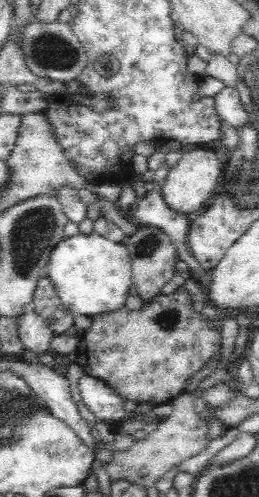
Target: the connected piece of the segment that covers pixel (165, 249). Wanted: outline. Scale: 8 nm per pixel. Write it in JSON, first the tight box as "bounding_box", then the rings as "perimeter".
{"bounding_box":[121,225,178,300],"perimeter":[[[142,225],[131,236],[121,242],[132,260],[132,285],[143,300],[153,298],[174,277],[173,266],[178,258],[172,240],[156,226]]]}

